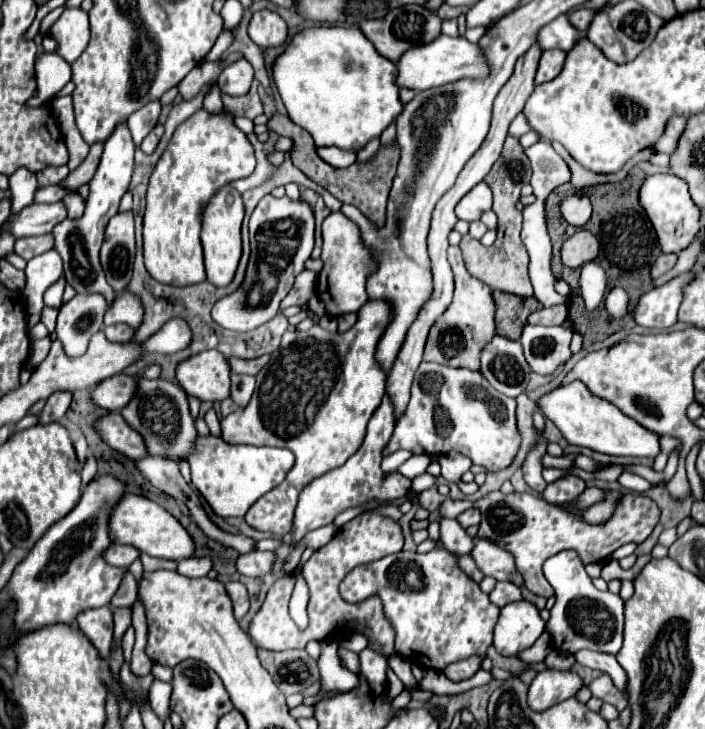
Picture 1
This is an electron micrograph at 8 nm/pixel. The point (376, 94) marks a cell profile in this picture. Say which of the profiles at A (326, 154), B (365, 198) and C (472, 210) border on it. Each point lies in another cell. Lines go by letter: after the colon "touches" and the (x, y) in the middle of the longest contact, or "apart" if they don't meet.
A: touches (338, 148)
B: touches (303, 129)
C: apart

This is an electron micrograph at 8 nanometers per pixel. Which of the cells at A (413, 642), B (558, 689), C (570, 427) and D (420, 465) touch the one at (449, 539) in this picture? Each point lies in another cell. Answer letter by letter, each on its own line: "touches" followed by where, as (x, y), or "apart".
A: touches (449, 552)
B: apart
C: apart
D: apart

